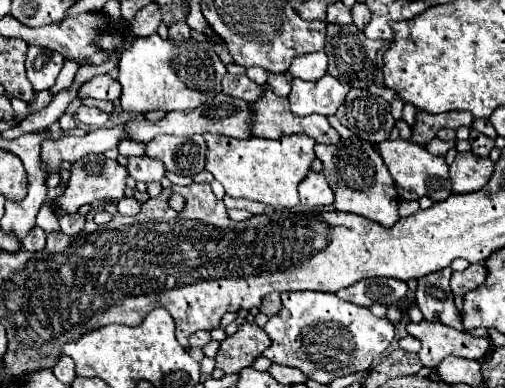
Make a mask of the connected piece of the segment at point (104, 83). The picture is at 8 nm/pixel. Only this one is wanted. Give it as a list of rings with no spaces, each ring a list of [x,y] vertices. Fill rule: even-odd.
[[[100,74],[82,84],[80,98],[92,96],[92,98],[102,98],[102,100],[114,102],[120,98],[120,90],[122,90],[122,86],[118,80],[114,80],[110,74]]]

